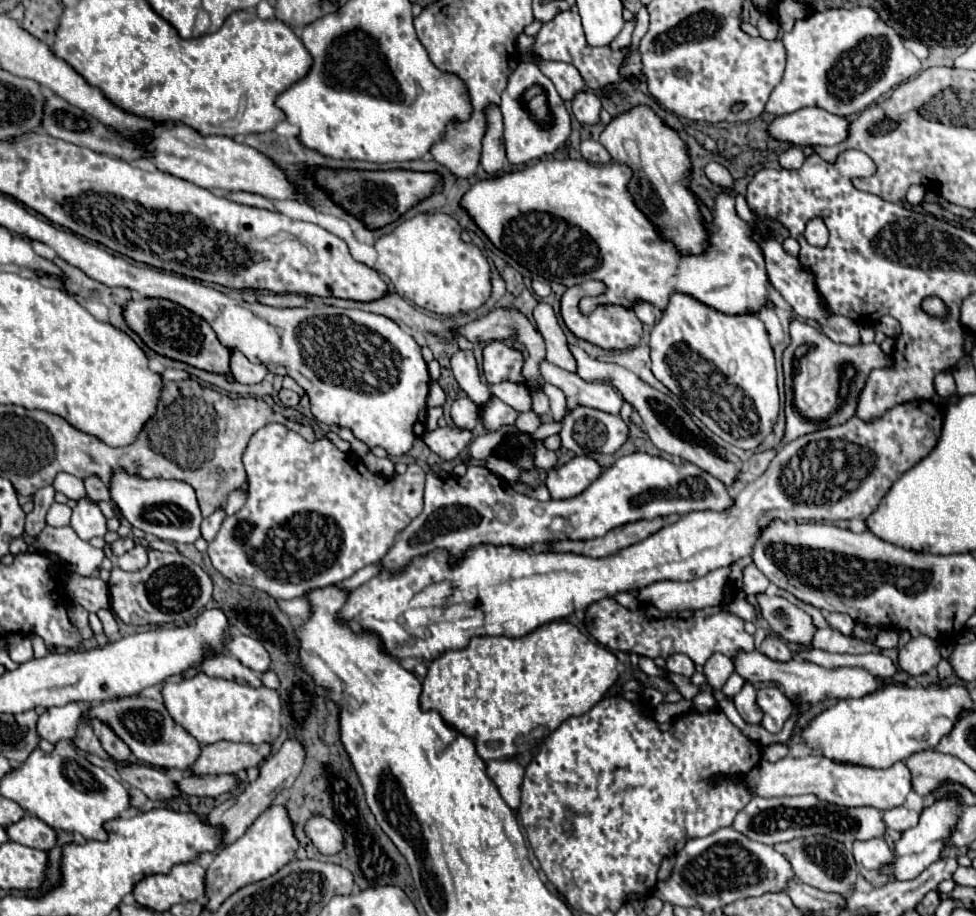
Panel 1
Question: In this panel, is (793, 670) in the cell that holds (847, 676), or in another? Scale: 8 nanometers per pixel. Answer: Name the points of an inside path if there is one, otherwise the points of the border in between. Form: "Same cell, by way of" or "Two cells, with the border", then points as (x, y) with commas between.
Same cell, by way of (820, 677)

